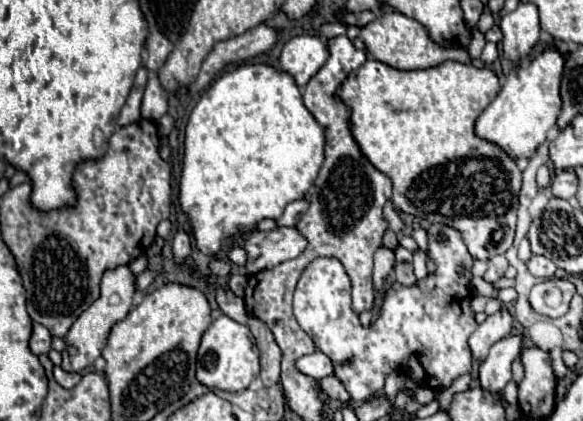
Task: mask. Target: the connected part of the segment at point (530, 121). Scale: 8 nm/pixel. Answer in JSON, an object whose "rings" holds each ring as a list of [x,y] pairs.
{"rings":[[[547,45],[539,55],[535,55],[529,67],[517,67],[507,75],[501,93],[489,103],[489,107],[477,119],[475,133],[487,141],[497,143],[515,159],[531,155],[547,139],[547,131],[555,125],[559,117],[561,75],[563,55],[555,47]]]}

